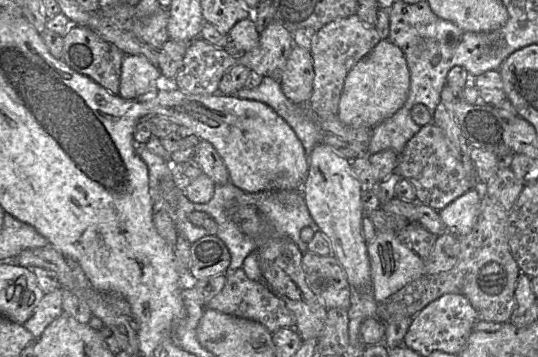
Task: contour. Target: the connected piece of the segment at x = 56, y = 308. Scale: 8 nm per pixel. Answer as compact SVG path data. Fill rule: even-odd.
M61 287L56 288L48 294L44 294L34 314L23 324L23 326L38 339L45 328L62 314L62 303L63 293Z

